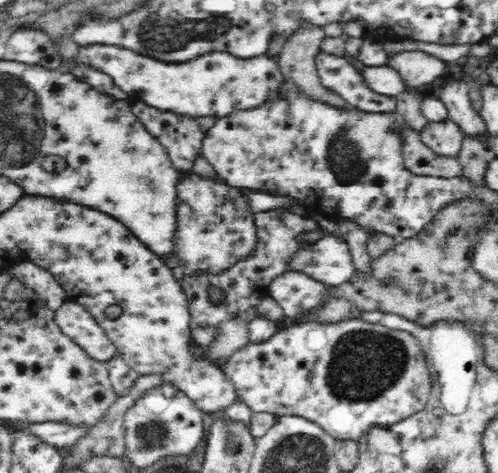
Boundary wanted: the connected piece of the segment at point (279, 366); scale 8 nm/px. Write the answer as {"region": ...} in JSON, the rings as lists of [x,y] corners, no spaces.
{"region":[[[354,315],[349,319],[339,319],[338,321],[301,321],[292,326],[288,326],[282,330],[277,330],[269,339],[264,342],[253,343],[250,341],[246,346],[237,348],[232,354],[228,355],[228,360],[221,362],[223,372],[228,376],[229,381],[234,385],[234,390],[237,390],[241,401],[252,413],[266,413],[272,416],[295,416],[305,418],[307,421],[314,422],[324,429],[330,436],[333,436],[336,441],[350,439],[354,442],[359,442],[372,429],[385,429],[402,420],[406,420],[413,414],[418,414],[426,408],[428,399],[432,392],[432,374],[427,364],[427,359],[419,346],[418,339],[409,332],[403,330],[392,330],[387,326],[382,326],[374,322],[366,322],[358,315]]]}

